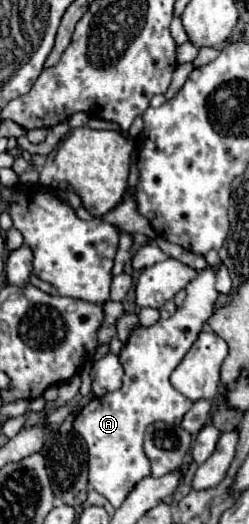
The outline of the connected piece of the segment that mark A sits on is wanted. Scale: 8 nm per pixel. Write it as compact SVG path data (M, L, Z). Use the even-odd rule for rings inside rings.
M209 267L197 271L197 279L191 281L185 291L187 299L173 317L165 321L161 319L151 327L133 327L125 347L119 353L119 361L123 365L123 385L113 393L91 399L73 421L73 429L87 443L89 485L107 497L113 507L119 507L135 483L151 473L149 459L143 451L145 429L157 421L179 425L183 415L193 405L191 399L181 395L171 385L169 377L205 329L207 319L213 315L213 303L219 295L215 289L215 273Z

